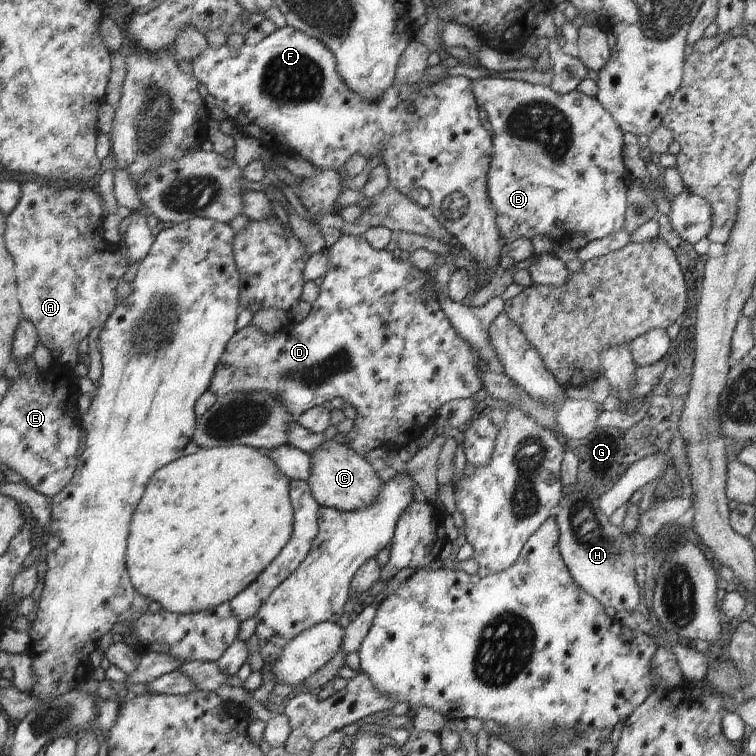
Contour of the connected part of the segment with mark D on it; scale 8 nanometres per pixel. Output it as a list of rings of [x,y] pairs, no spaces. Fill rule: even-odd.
[[[343,235],[338,242],[328,248],[328,271],[324,276],[324,282],[320,286],[320,295],[314,304],[310,314],[298,322],[298,324],[290,324],[284,326],[281,330],[273,334],[267,334],[255,328],[249,323],[242,330],[238,330],[232,339],[228,342],[216,369],[209,387],[209,390],[218,398],[229,393],[264,393],[275,397],[281,406],[294,418],[302,415],[304,412],[323,405],[324,402],[331,402],[334,398],[342,398],[344,403],[351,404],[357,413],[359,420],[354,421],[354,428],[347,434],[349,443],[346,446],[355,451],[360,456],[365,456],[375,449],[406,447],[410,443],[417,441],[423,430],[433,424],[436,412],[448,402],[455,399],[472,399],[473,396],[483,389],[483,381],[481,380],[481,370],[479,362],[483,362],[482,358],[477,354],[476,350],[467,342],[454,326],[448,321],[444,312],[440,309],[437,302],[437,294],[429,289],[427,283],[431,280],[426,273],[420,271],[413,266],[409,260],[402,261],[400,258],[394,258],[392,252],[388,250],[375,250],[363,237],[354,237],[351,235]]]

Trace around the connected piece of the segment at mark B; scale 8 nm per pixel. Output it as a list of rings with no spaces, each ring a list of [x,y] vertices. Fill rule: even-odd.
[[[485,77],[472,80],[471,87],[477,106],[488,113],[488,122],[492,126],[491,140],[493,141],[493,158],[487,171],[487,192],[493,212],[495,213],[496,227],[503,239],[512,243],[519,238],[532,239],[533,236],[547,236],[552,241],[562,234],[580,234],[586,236],[588,243],[608,237],[610,234],[623,231],[625,213],[628,209],[627,191],[634,180],[633,175],[624,165],[622,148],[625,145],[626,134],[616,125],[614,118],[600,105],[596,97],[584,94],[584,90],[576,90],[569,94],[557,94],[546,86],[539,86],[522,80],[505,80],[502,78]]]

